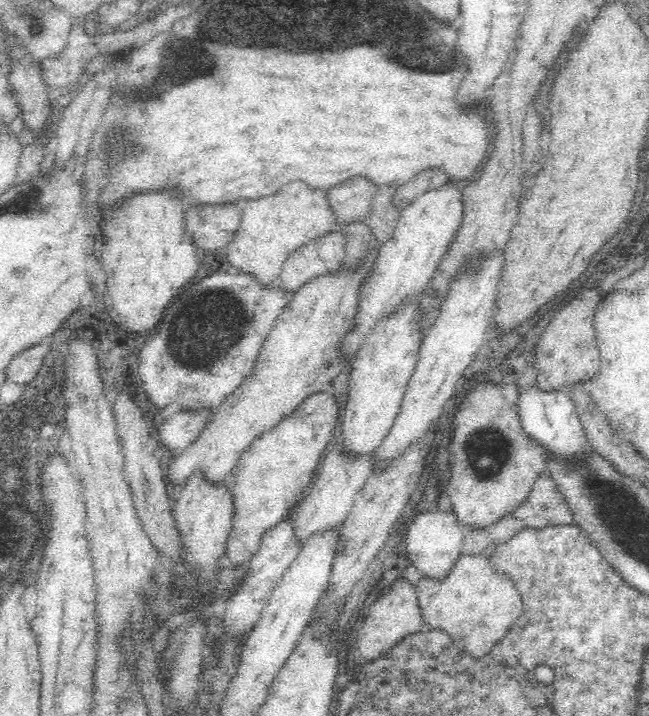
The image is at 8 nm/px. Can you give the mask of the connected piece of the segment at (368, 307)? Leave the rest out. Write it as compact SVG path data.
M448 182L440 188L432 188L422 196L414 198L406 210L402 210L401 217L390 238L381 250L381 257L377 262L377 269L365 285L361 286L361 313L358 313L358 330L349 336L350 358L354 355L362 336L366 334L402 294L422 290L434 276L438 265L445 254L449 252L458 231L461 229L465 217L462 188L456 182Z

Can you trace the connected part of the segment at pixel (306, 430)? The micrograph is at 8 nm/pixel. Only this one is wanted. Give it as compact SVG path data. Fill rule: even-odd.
M328 389L311 394L290 416L258 434L242 452L226 476L229 486L232 486L235 514L223 550L225 564L245 565L251 561L260 550L266 530L292 512L292 506L298 502L296 498L300 498L304 488L310 484L322 450L331 440L338 409L335 397Z

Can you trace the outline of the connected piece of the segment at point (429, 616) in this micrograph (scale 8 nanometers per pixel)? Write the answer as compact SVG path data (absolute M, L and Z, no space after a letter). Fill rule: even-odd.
M461 555L444 582L426 580L422 578L422 582L415 586L424 629L446 634L457 649L474 660L488 656L520 618L522 602L518 602L514 586L510 586L506 578L498 578L484 556L468 558Z

